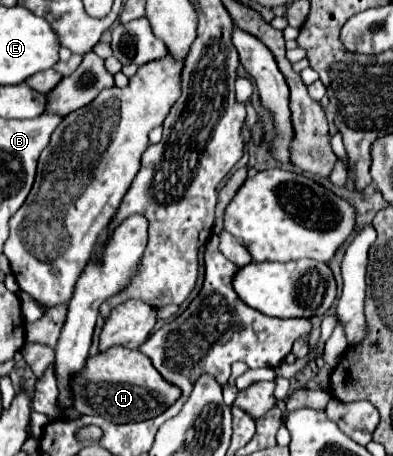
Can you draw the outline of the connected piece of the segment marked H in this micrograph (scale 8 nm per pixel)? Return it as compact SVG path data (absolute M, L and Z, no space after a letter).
M113 346L105 352L89 356L83 370L75 372L69 382L73 408L81 414L103 416L109 422L141 422L165 412L179 396L179 390L167 384L153 368L151 360L139 350Z

